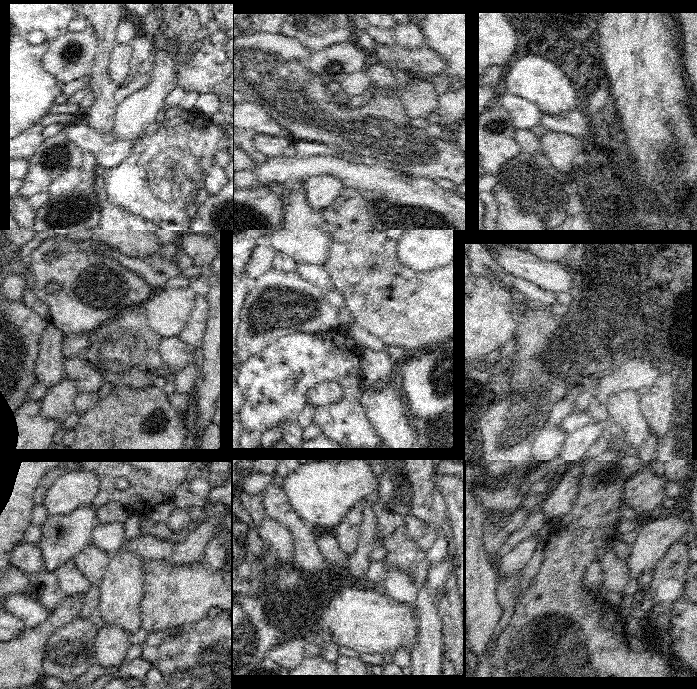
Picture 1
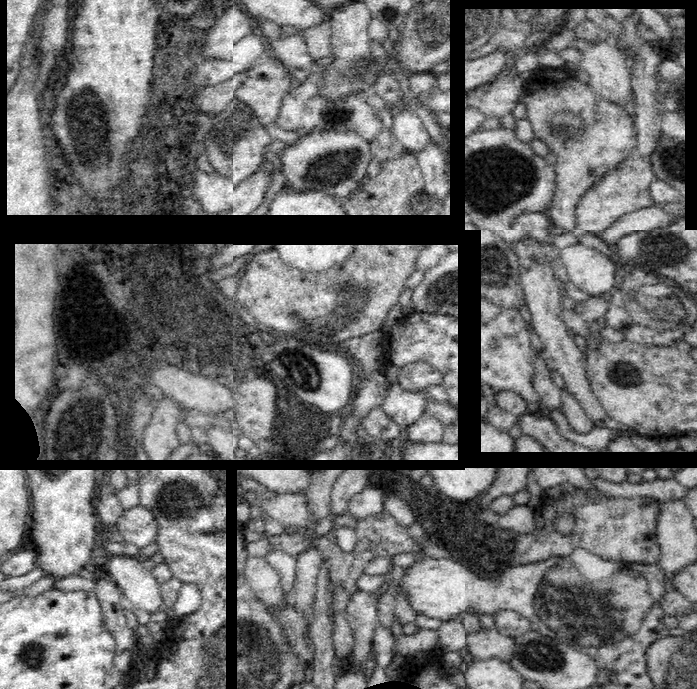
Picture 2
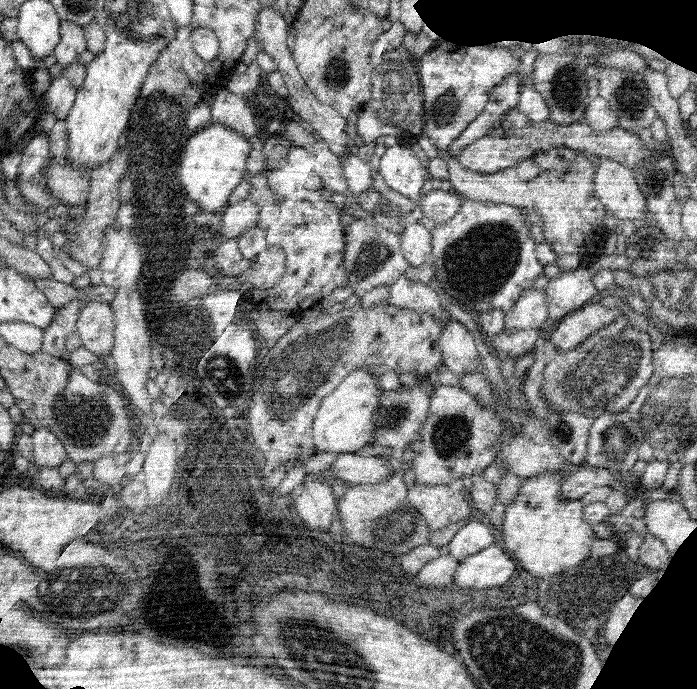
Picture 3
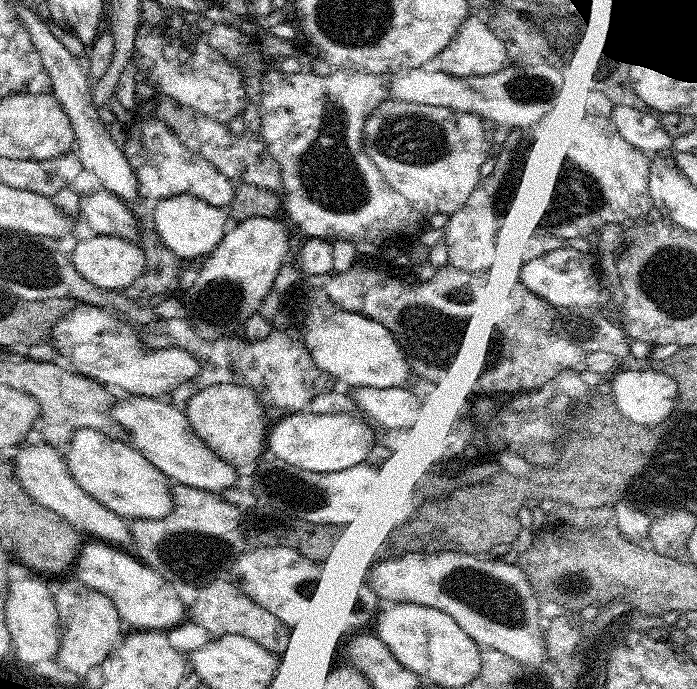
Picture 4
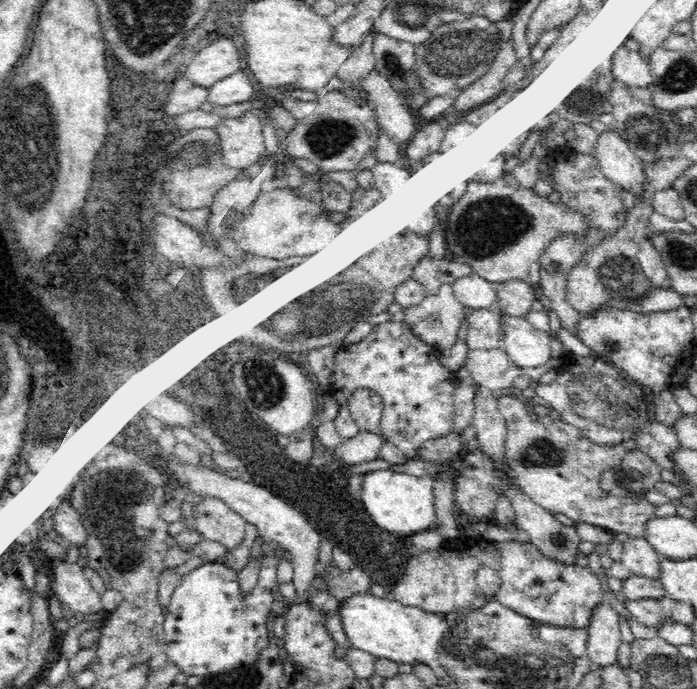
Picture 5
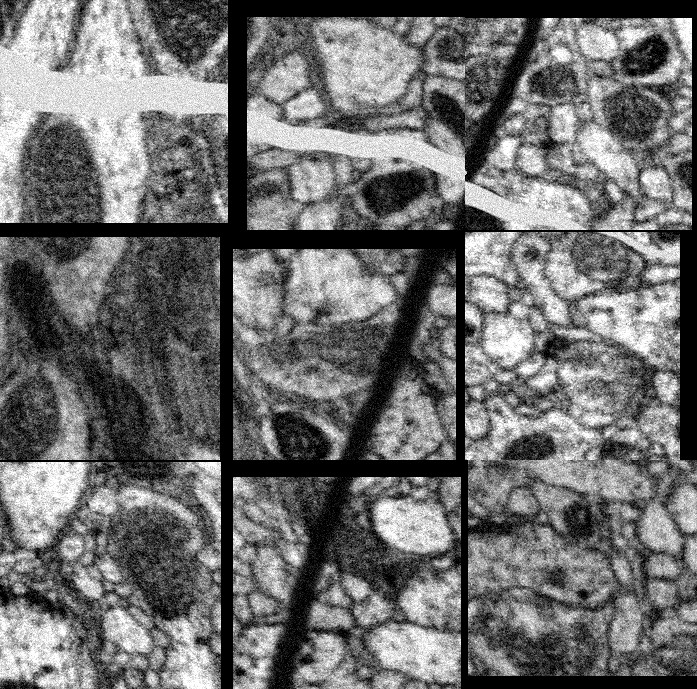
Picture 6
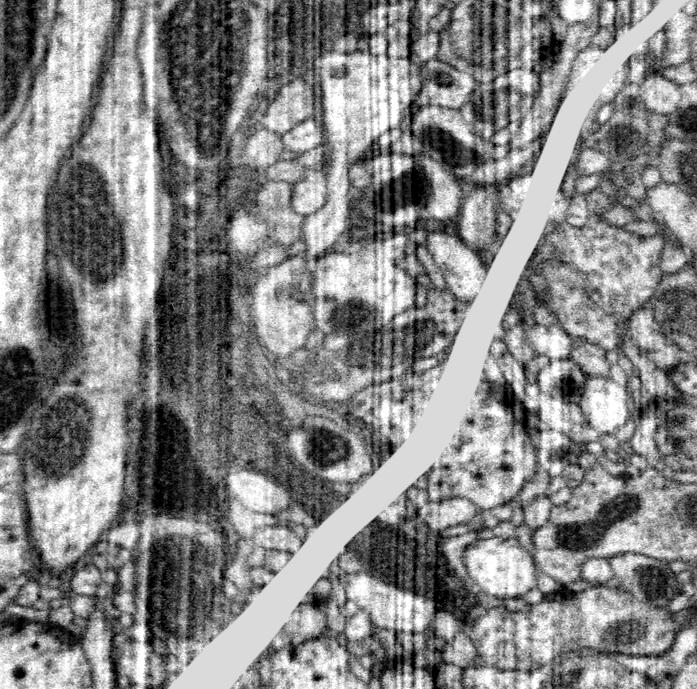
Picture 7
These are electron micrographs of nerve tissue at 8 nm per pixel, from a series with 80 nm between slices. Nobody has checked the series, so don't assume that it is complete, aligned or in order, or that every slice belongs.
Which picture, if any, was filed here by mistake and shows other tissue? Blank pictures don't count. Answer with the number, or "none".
4

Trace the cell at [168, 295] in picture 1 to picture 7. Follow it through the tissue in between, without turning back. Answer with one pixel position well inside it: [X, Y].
[605, 403]

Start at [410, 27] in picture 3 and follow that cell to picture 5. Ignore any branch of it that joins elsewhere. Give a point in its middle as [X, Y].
[692, 434]

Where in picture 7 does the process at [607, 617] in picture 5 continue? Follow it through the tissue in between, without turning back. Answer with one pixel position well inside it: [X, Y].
[691, 682]

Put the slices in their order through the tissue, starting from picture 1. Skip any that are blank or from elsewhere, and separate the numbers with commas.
1, 2, 3, 5, 6, 7

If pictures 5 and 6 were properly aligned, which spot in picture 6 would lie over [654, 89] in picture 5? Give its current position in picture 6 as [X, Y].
[627, 64]

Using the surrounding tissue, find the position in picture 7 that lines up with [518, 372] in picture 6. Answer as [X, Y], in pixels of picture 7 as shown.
[614, 431]

